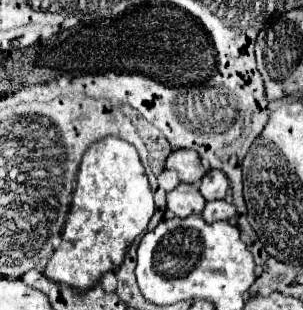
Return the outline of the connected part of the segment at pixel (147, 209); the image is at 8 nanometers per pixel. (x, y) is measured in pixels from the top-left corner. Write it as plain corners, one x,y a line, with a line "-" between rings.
108,137
108,139
100,139
92,143
82,157
80,173
78,173
76,189
74,189
74,199
72,199
68,219
62,231
62,243
46,265
46,271
44,271
46,277
62,285
70,285
76,291
92,289
106,271
114,271
116,267
120,267
120,263
124,261
126,249
136,239
136,235
146,231
146,225
152,215
154,215
154,197
152,197
148,177
144,173
144,165
138,159
136,147
118,137

